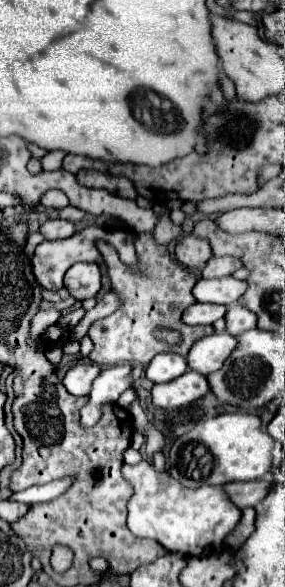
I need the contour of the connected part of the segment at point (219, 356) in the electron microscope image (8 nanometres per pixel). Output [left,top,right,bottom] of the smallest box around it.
[186,331,238,375]

